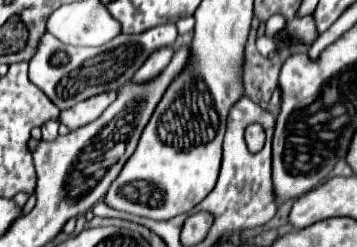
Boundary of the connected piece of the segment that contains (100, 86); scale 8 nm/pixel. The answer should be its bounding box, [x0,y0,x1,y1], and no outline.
[29,23,177,111]

